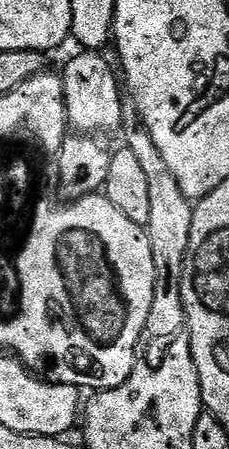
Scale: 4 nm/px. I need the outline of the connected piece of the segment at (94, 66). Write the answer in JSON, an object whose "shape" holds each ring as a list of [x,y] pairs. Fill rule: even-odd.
{"shape":[[[86,49],[78,52],[61,68],[65,109],[68,124],[76,132],[94,136],[95,131],[115,131],[123,119],[124,100],[121,98],[121,83],[116,72],[102,58],[100,52]],[[119,95],[120,99],[119,100]]]}

